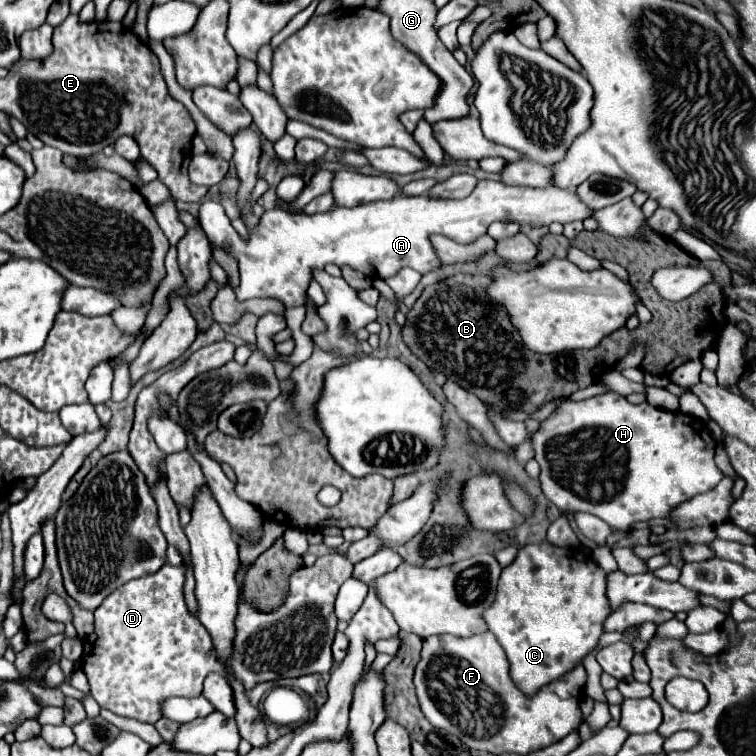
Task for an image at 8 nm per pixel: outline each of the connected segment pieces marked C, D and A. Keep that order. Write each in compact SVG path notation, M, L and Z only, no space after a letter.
M543 542L519 548L515 562L503 568L499 578L499 592L495 604L485 612L485 622L509 658L515 686L519 686L525 694L535 694L539 686L563 676L575 664L579 664L583 656L595 650L607 616L609 604L605 596L605 570L581 550L559 548L551 542Z
M165 564L159 572L151 574L151 576L145 576L145 578L135 578L127 584L123 584L123 588L117 588L111 596L107 596L107 600L103 600L103 604L95 610L95 632L85 638L85 650L83 650L83 658L81 658L81 668L89 680L89 686L91 686L91 696L99 702L101 708L107 708L111 710L113 714L117 716L125 716L125 718L135 718L139 722L149 722L149 724L155 724L155 706L159 706L159 702L171 698L171 696L185 696L185 698L195 698L201 694L201 688L203 688L203 680L209 672L219 672L223 676L227 676L227 670L217 662L217 658L213 658L213 644L211 644L211 636L209 632L203 628L203 624L199 624L197 618L193 618L189 612L187 612L187 606L185 606L185 600L183 600L183 566L175 568L175 566L169 566Z
M481 180L473 192L463 198L463 200L431 200L427 196L405 196L397 194L391 200L377 200L369 204L359 204L353 208L339 208L325 212L325 214L291 214L279 208L267 210L261 216L261 222L255 232L249 232L249 242L243 242L241 236L235 232L231 226L225 210L217 202L203 202L199 208L199 224L209 236L213 244L219 248L233 250L233 256L239 262L239 278L241 284L235 288L237 300L249 300L249 298L277 298L281 300L287 308L291 306L301 306L305 304L305 290L311 282L311 270L313 268L325 268L325 264L333 262L337 266L349 264L351 268L363 272L365 276L371 274L371 278L389 278L397 274L401 268L411 266L413 270L427 274L435 268L439 268L439 258L435 256L429 234L439 232L451 240L457 240L459 244L469 244L475 242L479 236L487 232L487 226L495 220L501 222L519 222L521 226L549 226L553 222L575 222L575 220L585 220L593 214L593 210L583 204L575 192L571 190L561 190L561 188L527 188L527 186L507 186L495 180Z

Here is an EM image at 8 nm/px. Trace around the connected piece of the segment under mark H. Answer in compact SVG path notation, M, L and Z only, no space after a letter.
M615 392L561 404L547 420L541 422L537 434L533 434L533 448L535 460L541 466L539 480L543 494L563 512L589 512L605 520L615 530L607 538L609 546L625 538L635 522L665 518L679 504L715 488L723 480L723 472L713 460L715 440L701 420L689 418L683 412L653 408L647 402L629 404Z

